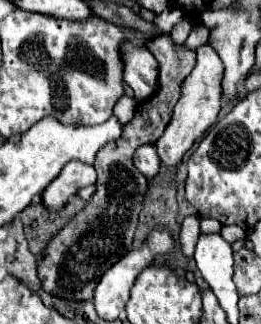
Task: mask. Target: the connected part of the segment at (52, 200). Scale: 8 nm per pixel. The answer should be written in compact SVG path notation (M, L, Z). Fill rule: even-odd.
M67 162L61 168L61 174L45 188L43 202L45 206L57 210L69 200L69 196L75 196L79 188L87 184L95 184L95 180L97 180L97 172L93 166L83 162Z

